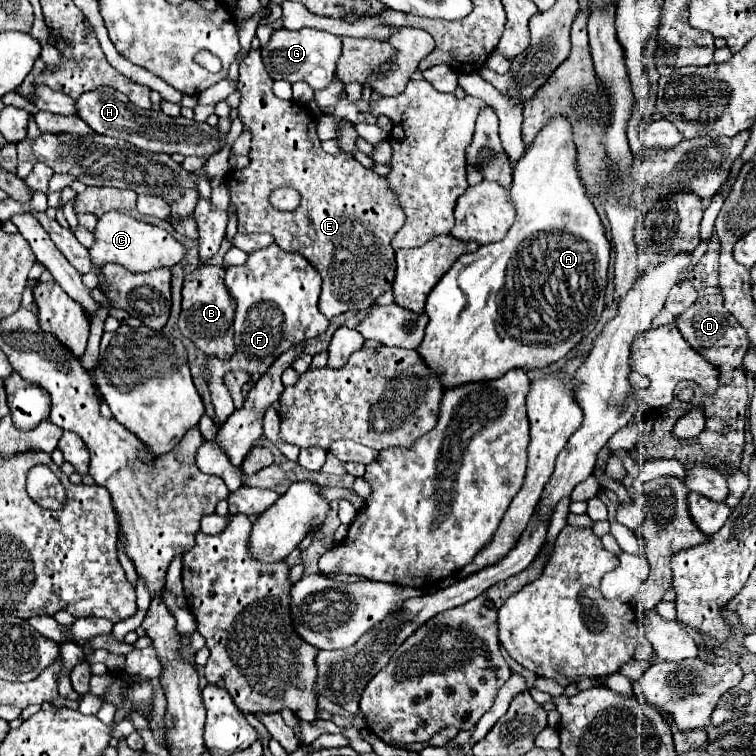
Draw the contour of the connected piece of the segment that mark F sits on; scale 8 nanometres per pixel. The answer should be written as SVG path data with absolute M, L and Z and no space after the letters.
M277 244L261 248L249 254L243 266L233 266L227 270L225 284L231 296L237 300L235 310L235 346L237 352L229 360L217 360L209 356L209 390L219 422L229 418L235 410L231 396L223 384L223 376L231 370L245 370L251 376L263 374L275 362L277 356L287 352L291 346L305 342L305 338L315 338L323 334L329 320L319 312L317 300L321 292L319 272L299 254L285 252Z

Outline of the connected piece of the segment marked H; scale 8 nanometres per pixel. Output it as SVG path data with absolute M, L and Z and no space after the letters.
M97 88L93 92L85 92L81 98L77 98L77 112L81 120L85 120L95 132L111 138L123 138L143 150L167 154L181 152L183 156L211 156L221 150L219 128L211 128L205 122L201 124L195 120L187 120L183 116L171 118L155 108L141 110L133 102L129 102L125 94L113 88Z

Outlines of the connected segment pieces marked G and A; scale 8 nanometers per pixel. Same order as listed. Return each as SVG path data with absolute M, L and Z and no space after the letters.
M281 28L275 30L269 42L261 48L261 56L265 60L265 70L273 80L287 80L291 84L305 80L311 88L325 88L335 76L335 66L341 56L341 38L313 28L303 28L297 32Z
M563 116L551 118L513 168L511 200L517 216L507 236L501 242L479 246L477 252L463 254L427 296L429 324L417 352L439 376L443 390L493 380L513 368L547 368L567 356L599 322L605 308L611 244L579 180L575 156L571 124Z

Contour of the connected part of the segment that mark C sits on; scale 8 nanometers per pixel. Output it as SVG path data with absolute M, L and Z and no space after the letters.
M107 212L99 218L97 230L95 230L95 244L91 248L93 272L82 275L82 282L91 290L98 287L99 280L95 272L109 262L117 262L131 272L151 272L155 268L163 268L163 266L171 268L179 264L185 254L187 254L185 246L177 242L165 228L135 220L133 216L123 212Z

